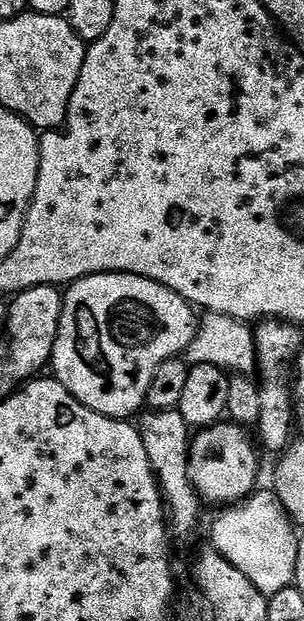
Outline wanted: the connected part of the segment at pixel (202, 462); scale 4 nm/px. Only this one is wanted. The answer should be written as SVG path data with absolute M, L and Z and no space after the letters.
M221 422L201 428L192 436L190 478L205 505L231 506L257 491L256 479L260 476L261 453L254 442L252 445L248 432L247 427L235 422Z

